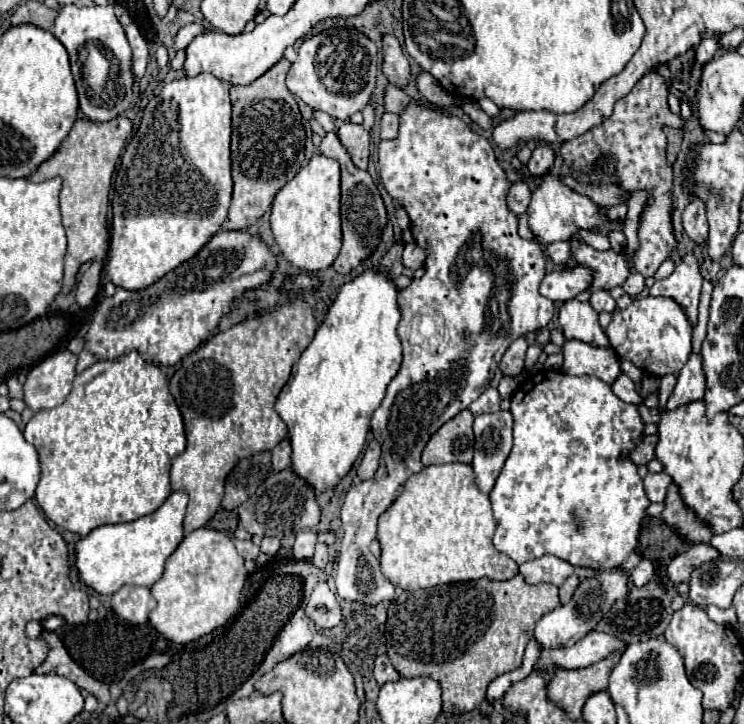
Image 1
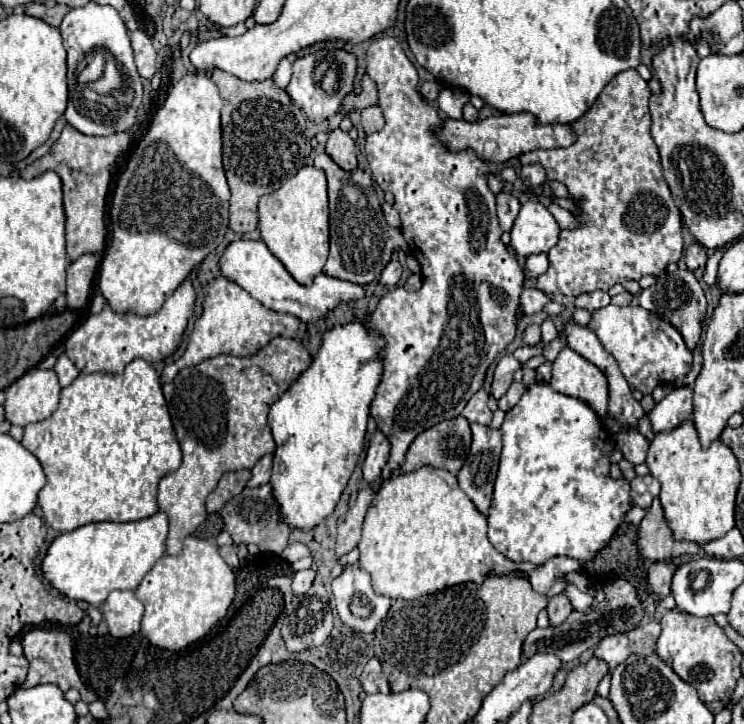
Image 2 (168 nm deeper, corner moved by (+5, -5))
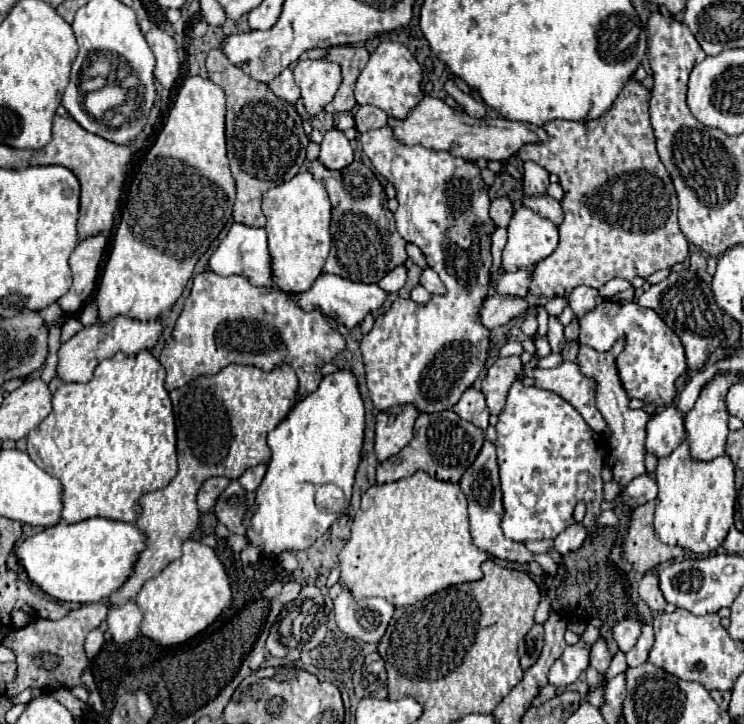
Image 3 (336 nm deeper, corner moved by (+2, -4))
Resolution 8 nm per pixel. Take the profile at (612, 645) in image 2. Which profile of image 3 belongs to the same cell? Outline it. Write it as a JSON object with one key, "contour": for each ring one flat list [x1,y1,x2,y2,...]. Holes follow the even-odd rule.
{"contour":[[625,618,617,624,617,646,621,652,629,652,641,634,641,622,635,618]]}

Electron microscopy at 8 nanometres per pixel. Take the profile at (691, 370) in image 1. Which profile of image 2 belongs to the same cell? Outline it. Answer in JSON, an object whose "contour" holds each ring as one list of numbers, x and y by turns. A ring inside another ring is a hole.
{"contour":[[674,389,668,393,650,413,650,425,654,433,664,433,676,429,680,423,692,417,692,389]]}

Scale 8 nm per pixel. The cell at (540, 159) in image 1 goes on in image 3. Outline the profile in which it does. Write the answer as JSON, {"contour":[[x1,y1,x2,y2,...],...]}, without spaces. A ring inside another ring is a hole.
{"contour":[[525,162,523,194,525,196,541,196,541,194,545,194,547,186,549,186,549,172,535,162]]}

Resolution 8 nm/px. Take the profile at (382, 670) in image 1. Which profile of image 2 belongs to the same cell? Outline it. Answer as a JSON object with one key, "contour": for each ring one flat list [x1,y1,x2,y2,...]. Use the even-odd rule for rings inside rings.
{"contour":[[372,657,368,661,368,665,364,667,362,675,360,675,360,685,364,689,364,693,388,693,390,687,388,687,388,681,382,673,382,667,380,667,380,661,376,657]]}

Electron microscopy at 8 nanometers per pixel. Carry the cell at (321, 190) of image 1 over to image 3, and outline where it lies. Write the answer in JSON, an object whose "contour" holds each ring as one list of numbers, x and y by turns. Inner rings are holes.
{"contour":[[307,170,289,182,275,186,263,194,263,214,267,218,265,232,269,236,269,254,279,290,305,292,321,274,331,250,331,204,323,182,315,180]]}

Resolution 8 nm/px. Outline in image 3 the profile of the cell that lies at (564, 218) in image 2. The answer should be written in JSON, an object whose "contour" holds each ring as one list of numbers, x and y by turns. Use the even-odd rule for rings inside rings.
{"contour":[[543,194,543,196,535,196,535,198,523,198,523,204,529,206,531,210,535,210,539,216,549,218,551,222,555,222,557,226,563,222,563,208,557,200,553,200,551,196]]}

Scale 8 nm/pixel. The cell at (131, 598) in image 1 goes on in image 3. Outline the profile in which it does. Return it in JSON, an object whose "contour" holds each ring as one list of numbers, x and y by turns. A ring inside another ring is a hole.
{"contour":[[127,600,123,604,109,604,107,624,109,624,109,632,117,644,131,642,139,634,141,620,143,620,143,614,137,608,135,600]]}

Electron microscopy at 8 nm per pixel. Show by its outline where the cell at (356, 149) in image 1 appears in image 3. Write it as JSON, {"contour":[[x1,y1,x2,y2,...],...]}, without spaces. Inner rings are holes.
{"contour":[[333,128,325,134,319,160,331,170,341,170,353,162,353,148,341,130]]}

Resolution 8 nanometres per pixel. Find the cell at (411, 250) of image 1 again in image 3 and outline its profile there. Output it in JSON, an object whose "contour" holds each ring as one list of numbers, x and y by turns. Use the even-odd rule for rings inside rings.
{"contour":[[397,266,397,268,391,270,383,280,379,280,379,288,383,288,383,290,389,292,389,294,395,294,395,292,399,292,399,290,403,288,405,280,407,280,407,270,405,270,405,266]]}

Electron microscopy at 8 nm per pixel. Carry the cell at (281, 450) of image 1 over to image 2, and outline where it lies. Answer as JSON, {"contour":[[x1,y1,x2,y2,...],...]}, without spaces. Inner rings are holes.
{"contour":[[272,455,262,457,252,469,250,469,250,479,248,487,262,487,270,481,270,469,272,469]]}

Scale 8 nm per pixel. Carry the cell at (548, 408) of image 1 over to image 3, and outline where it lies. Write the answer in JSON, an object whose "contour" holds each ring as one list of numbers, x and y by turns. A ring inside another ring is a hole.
{"contour":[[521,380,511,384,507,404,499,414,497,422,497,460,501,474,501,492,505,516,501,520,501,530,505,538,515,542,531,542,531,540,555,540,565,528,575,524,573,510,579,502,585,502,587,512,583,518,583,526,587,532,597,528,597,516,601,514,603,502,603,486,601,466,607,456,607,444,595,442,595,432,587,426,583,416,561,396,541,390,537,386,525,386]]}

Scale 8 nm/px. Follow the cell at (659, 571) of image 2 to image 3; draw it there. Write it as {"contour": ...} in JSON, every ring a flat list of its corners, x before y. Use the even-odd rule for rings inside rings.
{"contour":[[645,574,641,584,639,584,639,596,647,602,647,606,655,612,663,612,665,608,665,598,659,588,659,578,655,574]]}

